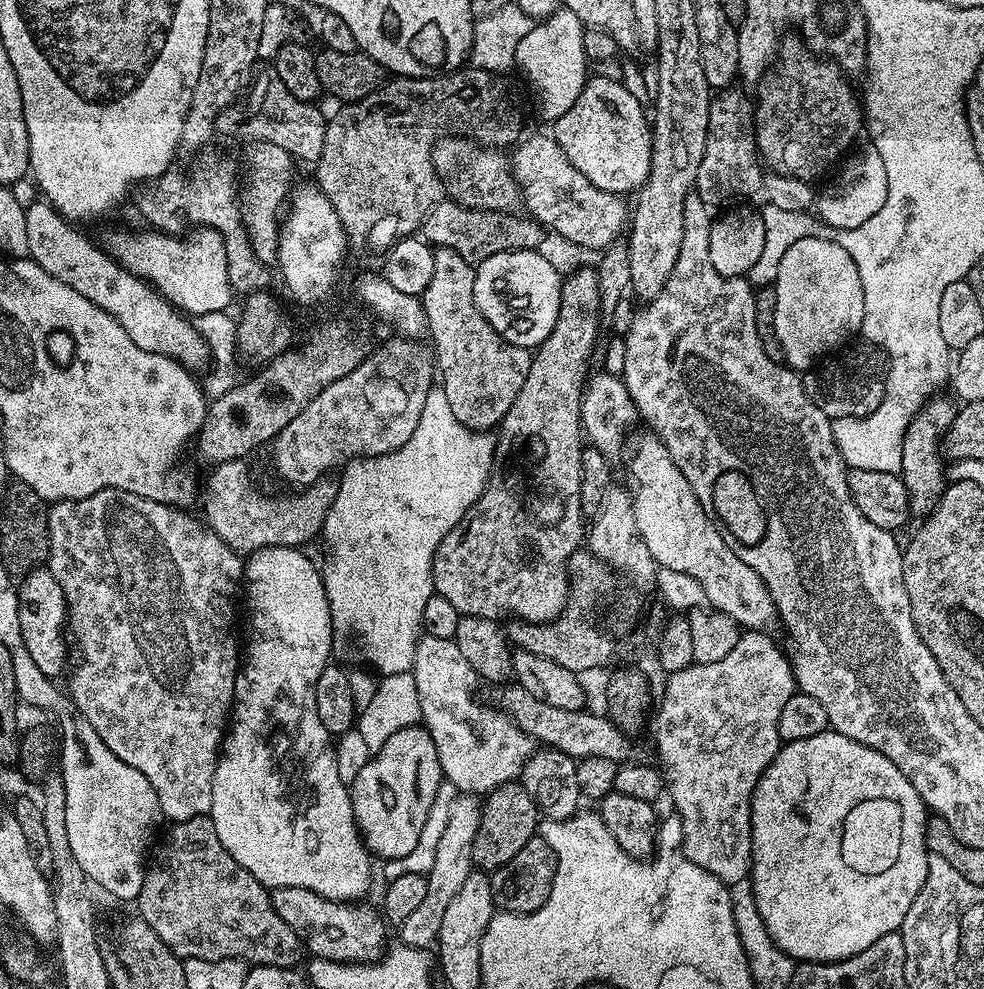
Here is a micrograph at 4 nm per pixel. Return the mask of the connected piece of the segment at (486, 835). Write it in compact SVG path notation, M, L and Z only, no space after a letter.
M519 782L498 786L493 792L487 793L482 801L481 825L478 826L478 834L474 839L472 863L477 869L491 874L506 862L510 862L510 858L514 858L514 854L518 854L518 850L522 850L522 846L526 846L526 842L530 842L537 835L538 813L536 803L530 798L530 794L526 794Z

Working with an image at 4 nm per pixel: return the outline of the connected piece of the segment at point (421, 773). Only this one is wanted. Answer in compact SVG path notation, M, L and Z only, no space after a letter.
M423 726L400 728L386 738L386 742L371 753L372 757L350 780L352 809L360 839L369 853L381 861L406 858L426 826L426 814L432 812L442 773L434 738Z

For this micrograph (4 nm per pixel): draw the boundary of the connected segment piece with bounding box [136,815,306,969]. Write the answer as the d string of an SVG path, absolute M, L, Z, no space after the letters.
M211 815L177 821L172 828L166 838L159 841L147 865L136 901L139 917L154 930L159 940L184 961L238 959L256 966L291 969L302 964L306 950L296 932L274 910L269 889L244 866L239 866L222 846Z

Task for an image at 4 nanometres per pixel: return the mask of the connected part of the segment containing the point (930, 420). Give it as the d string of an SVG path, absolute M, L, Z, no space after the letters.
M944 395L929 397L910 422L902 444L902 466L899 475L908 491L910 513L917 518L923 518L935 510L936 503L940 501L940 495L946 487L946 460L942 455L942 441L944 433L954 422L958 404L951 395Z

